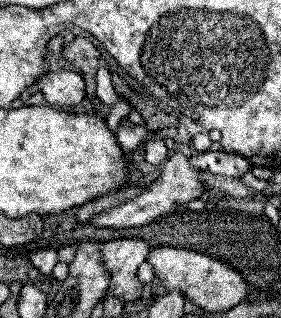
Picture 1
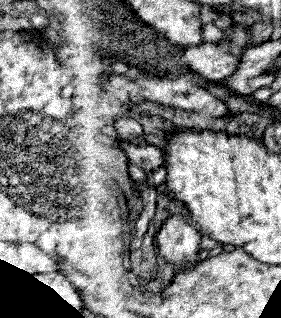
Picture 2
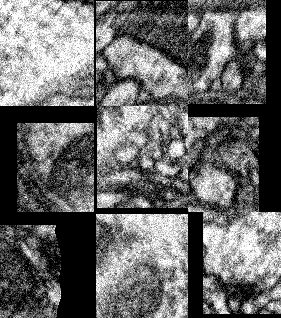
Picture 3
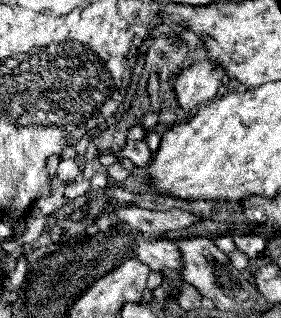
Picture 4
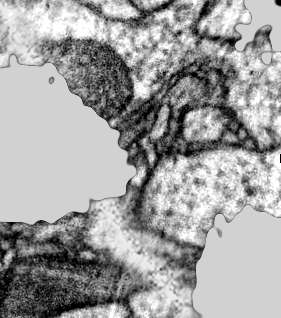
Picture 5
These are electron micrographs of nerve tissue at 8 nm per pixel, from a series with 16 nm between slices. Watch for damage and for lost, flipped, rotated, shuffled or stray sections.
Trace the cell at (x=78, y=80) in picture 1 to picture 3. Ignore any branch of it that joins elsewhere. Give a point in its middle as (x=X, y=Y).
(x=210, y=184)

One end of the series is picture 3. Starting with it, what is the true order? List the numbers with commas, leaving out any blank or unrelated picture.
3, 4, 2, 5, 1

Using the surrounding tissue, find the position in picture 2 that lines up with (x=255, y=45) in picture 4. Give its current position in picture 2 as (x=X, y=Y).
(x=219, y=295)

